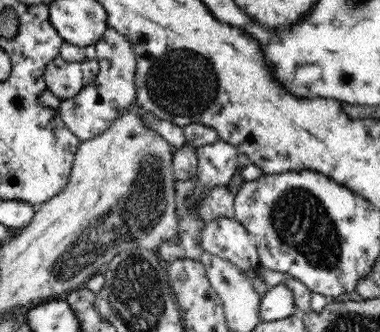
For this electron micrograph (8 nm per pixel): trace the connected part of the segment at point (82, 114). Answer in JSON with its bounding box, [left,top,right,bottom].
[58,26,138,142]

